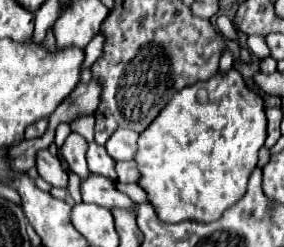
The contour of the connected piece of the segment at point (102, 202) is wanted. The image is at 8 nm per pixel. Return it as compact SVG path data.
M87 176L85 180L81 180L81 196L83 202L91 202L91 204L99 204L103 208L133 208L135 204L121 194L115 184L105 178L105 176Z

